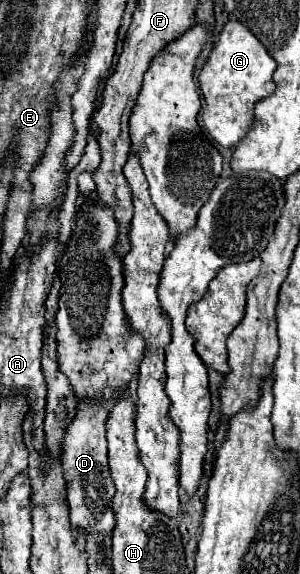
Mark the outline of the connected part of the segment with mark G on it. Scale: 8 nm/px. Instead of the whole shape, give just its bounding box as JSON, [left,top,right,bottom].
[198,21,278,147]

